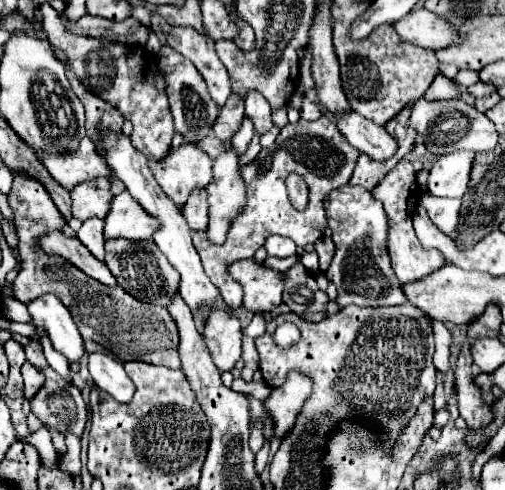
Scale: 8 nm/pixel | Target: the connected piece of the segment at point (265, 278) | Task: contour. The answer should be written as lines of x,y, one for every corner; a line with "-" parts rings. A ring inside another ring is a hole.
237,260
229,266
229,274
243,288
243,306
249,312
273,312
281,304
283,280
281,272
269,270
249,260

